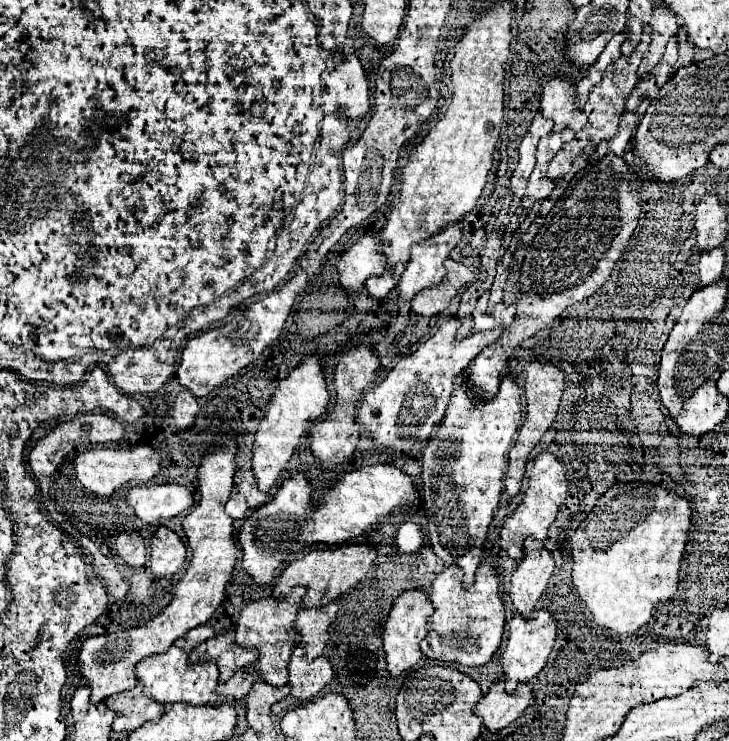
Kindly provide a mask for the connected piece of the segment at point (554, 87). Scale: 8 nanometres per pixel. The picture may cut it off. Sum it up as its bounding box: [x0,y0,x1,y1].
[539,77,587,131]

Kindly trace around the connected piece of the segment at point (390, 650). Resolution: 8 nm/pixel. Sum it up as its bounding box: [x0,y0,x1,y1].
[383,589,433,677]

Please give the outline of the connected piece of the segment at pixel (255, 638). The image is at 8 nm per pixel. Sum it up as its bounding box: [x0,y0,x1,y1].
[235,587,305,687]

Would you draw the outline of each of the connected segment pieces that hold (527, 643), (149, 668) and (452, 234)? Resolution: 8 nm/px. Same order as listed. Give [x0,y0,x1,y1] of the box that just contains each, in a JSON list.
[[501,611,557,685],[137,645,219,705],[399,221,463,301]]

